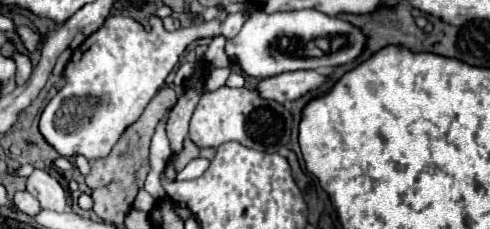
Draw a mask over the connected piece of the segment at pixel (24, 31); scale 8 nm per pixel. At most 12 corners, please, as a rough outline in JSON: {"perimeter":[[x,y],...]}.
{"perimeter":[[19,26],[17,34],[29,52],[39,46],[39,34],[28,26]]}

